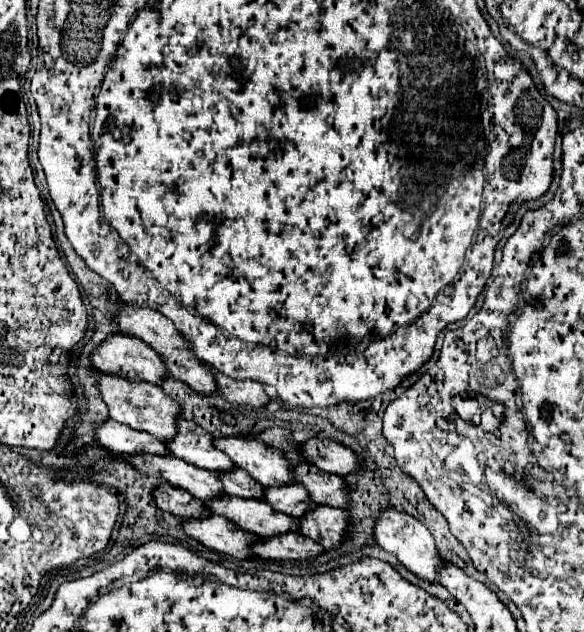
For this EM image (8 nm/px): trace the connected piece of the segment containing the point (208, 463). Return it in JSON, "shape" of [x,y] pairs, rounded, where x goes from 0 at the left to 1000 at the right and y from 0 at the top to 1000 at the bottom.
{"shape":[[[307,666],[310,685],[303,685],[303,698],[286,698],[296,720],[358,745],[392,748],[402,742],[402,733],[375,710],[365,707],[365,688],[341,676],[334,666]]]}

